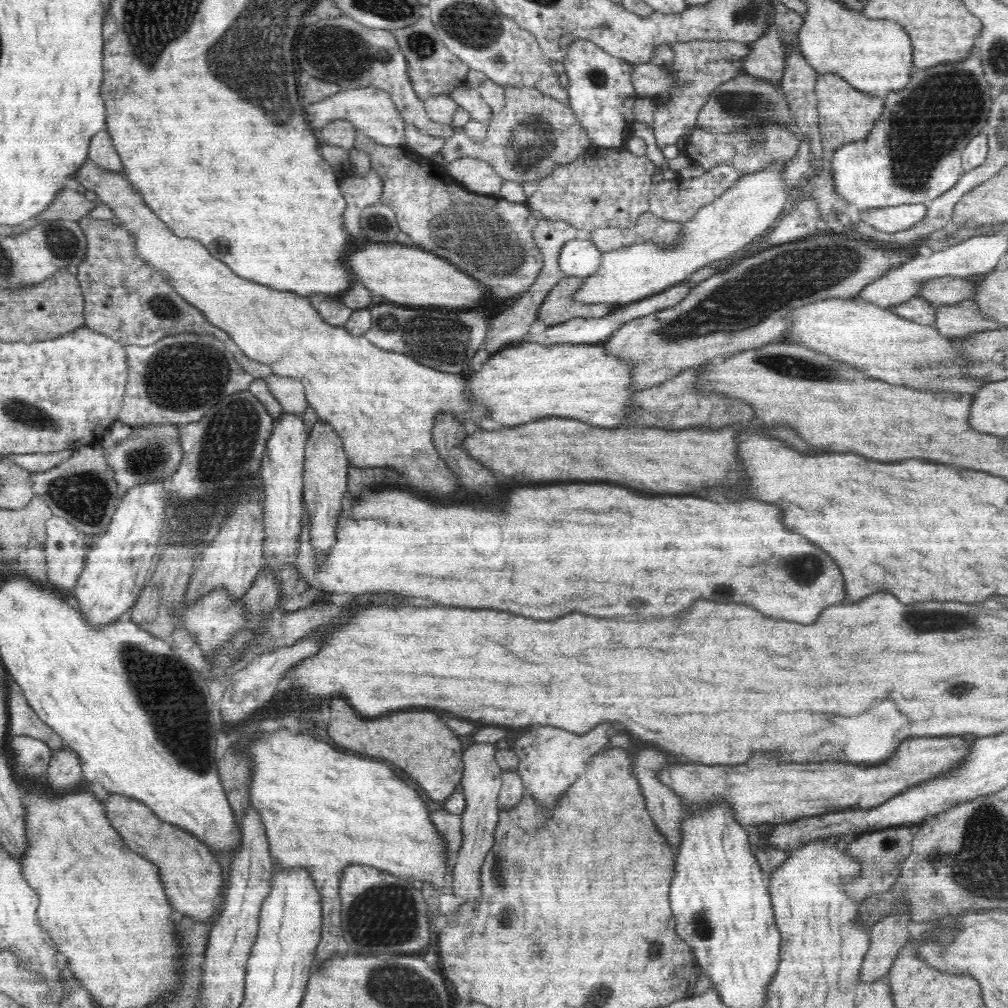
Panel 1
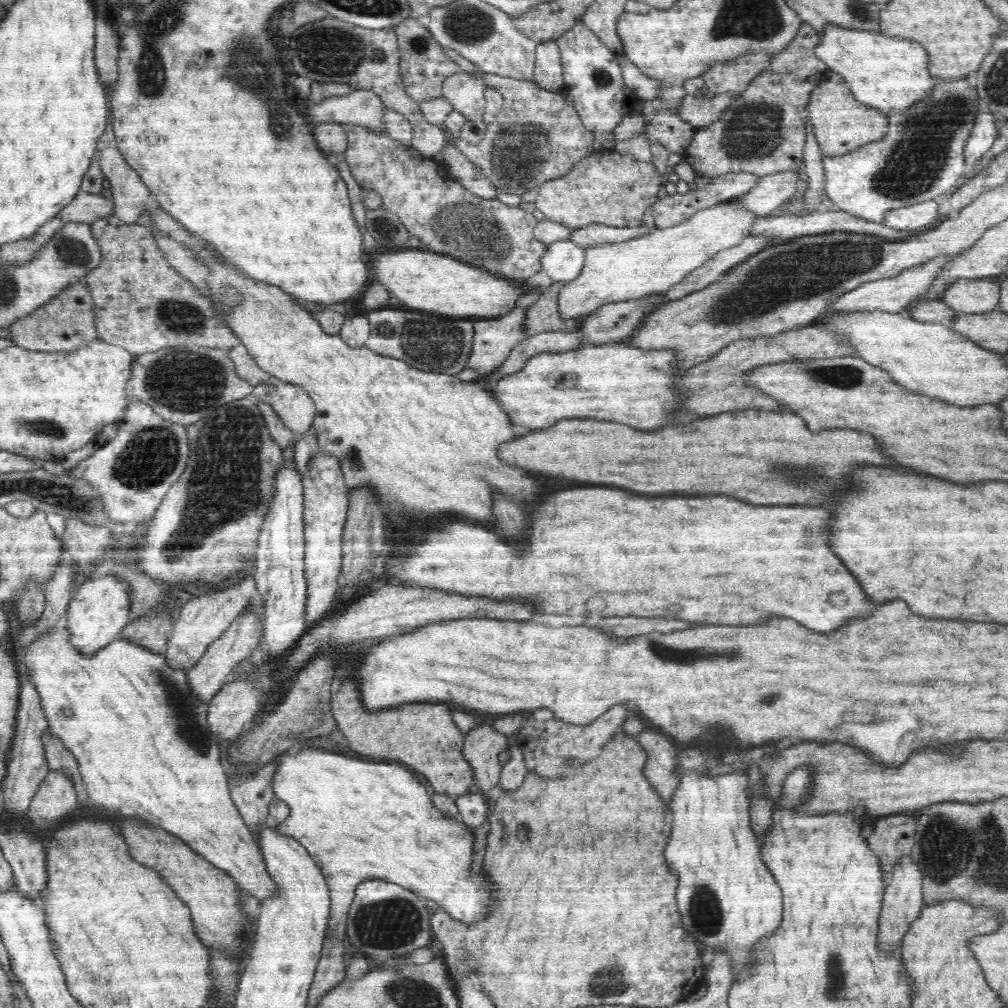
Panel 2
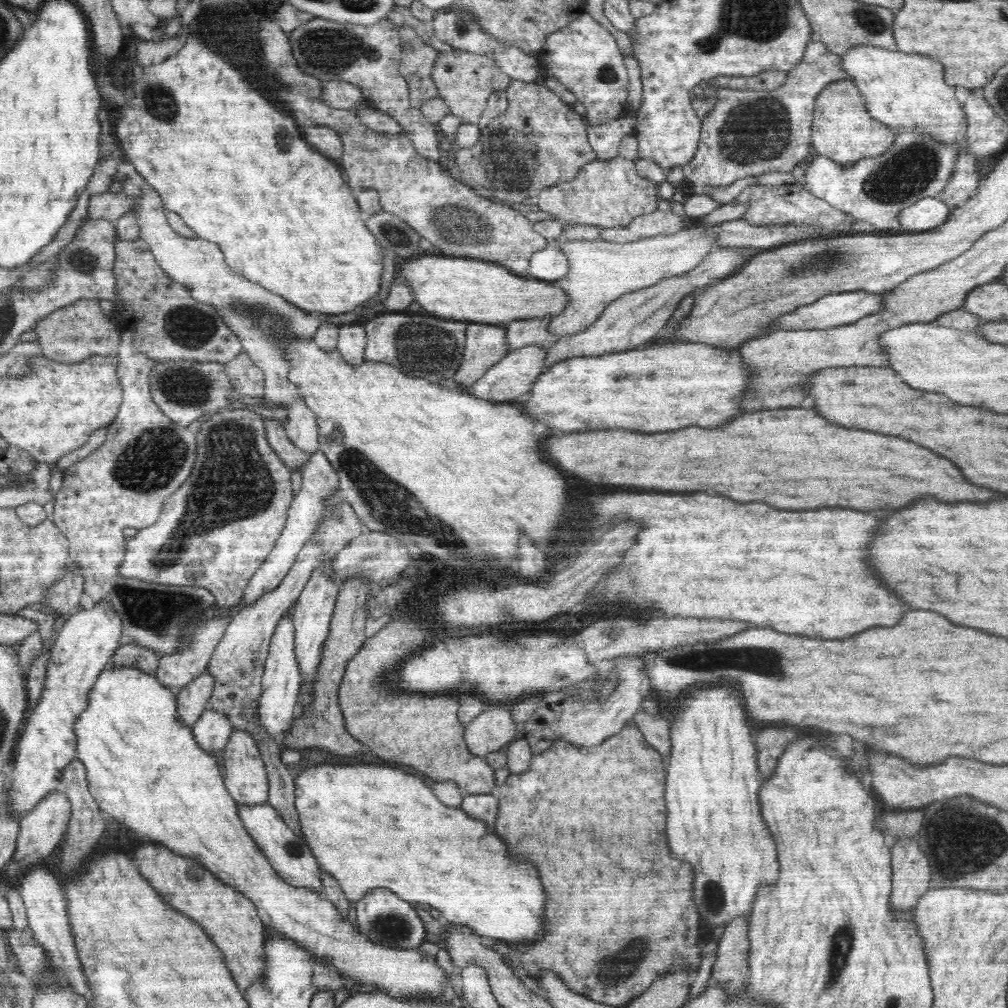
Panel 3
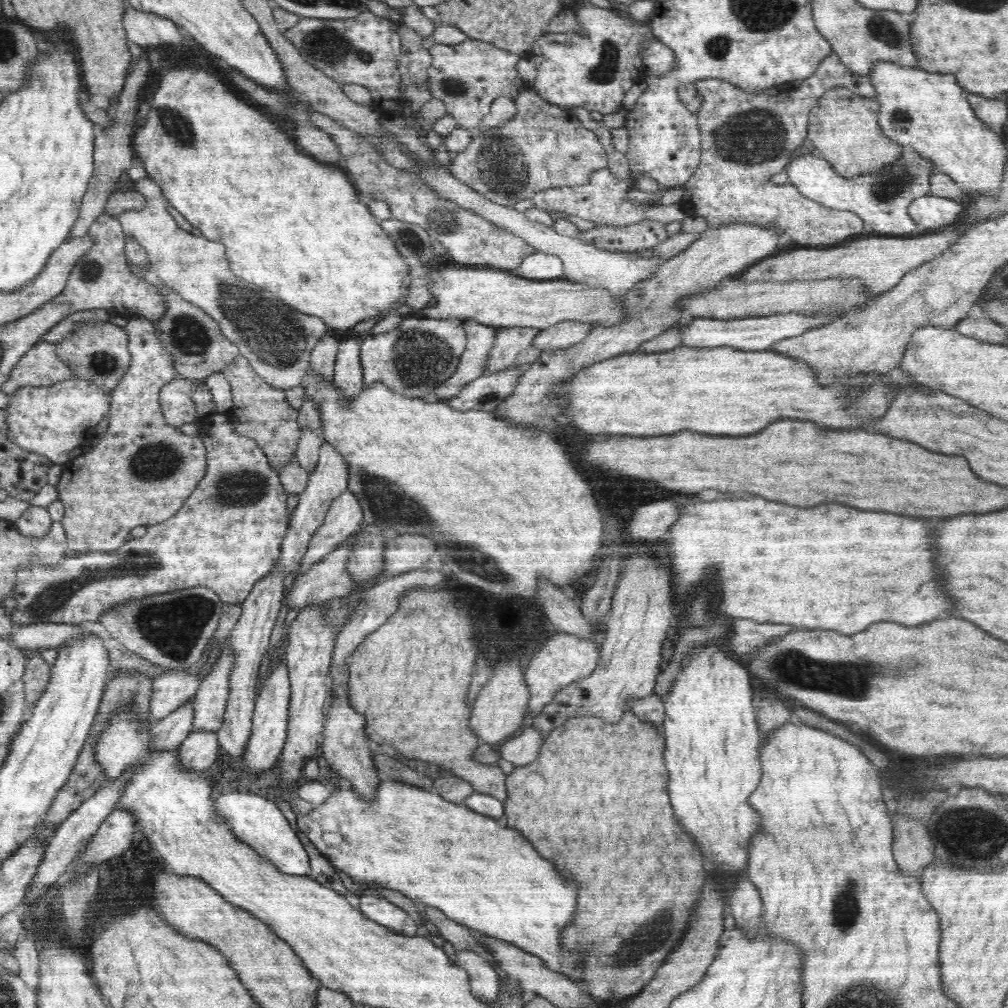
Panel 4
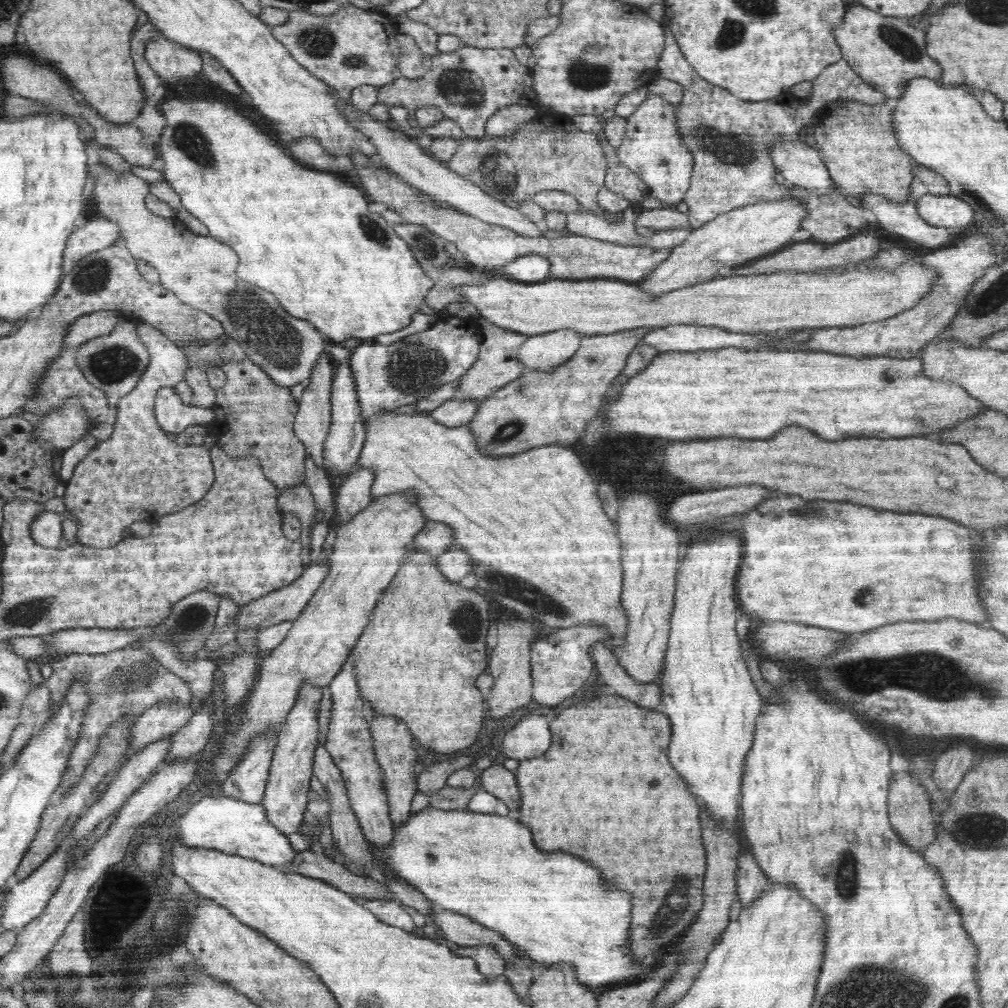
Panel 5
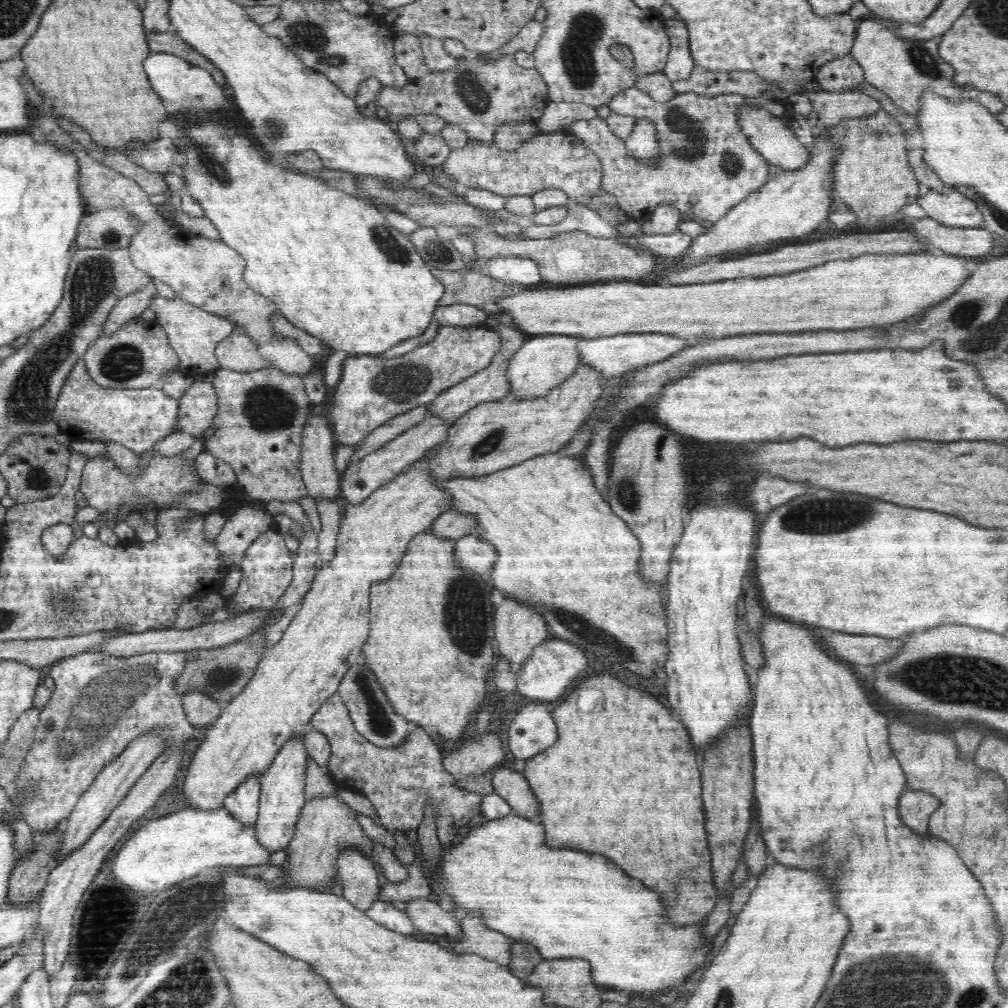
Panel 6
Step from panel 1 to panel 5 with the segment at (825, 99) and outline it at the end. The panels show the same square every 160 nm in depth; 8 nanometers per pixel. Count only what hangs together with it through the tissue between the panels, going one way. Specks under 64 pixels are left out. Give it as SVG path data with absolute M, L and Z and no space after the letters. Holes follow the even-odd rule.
M838 99L823 105L811 118L820 158L842 194L880 195L894 203L907 202L913 158L899 147L890 102L865 105Z

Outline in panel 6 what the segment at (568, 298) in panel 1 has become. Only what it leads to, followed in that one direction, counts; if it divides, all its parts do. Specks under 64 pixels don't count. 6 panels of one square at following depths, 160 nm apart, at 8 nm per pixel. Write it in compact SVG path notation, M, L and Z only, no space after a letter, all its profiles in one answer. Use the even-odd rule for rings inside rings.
M500 323L499 326L489 326L492 332L498 332L503 339L503 348L494 360L487 366L486 370L476 372L475 375L463 380L462 383L455 384L454 387L448 388L447 391L441 392L438 398L434 399L430 414L438 414L442 416L444 422L452 424L456 422L463 414L470 411L475 406L492 403L504 398L509 393L509 382L507 377L508 362L512 360L515 352L524 344L524 341L529 337L523 331L516 327L511 327Z

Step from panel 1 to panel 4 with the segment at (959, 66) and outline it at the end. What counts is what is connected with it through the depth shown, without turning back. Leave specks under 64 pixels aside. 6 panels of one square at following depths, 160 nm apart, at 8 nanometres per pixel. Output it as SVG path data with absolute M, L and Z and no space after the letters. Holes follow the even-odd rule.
M903 147L903 151L898 159L890 166L886 166L882 171L875 174L856 175L854 179L845 179L842 175L834 171L834 167L822 158L814 157L810 154L802 154L799 157L793 157L787 165L788 183L796 186L806 198L819 202L828 208L836 210L848 210L855 212L868 226L876 232L882 234L910 234L912 230L919 230L916 221L908 214L908 207L911 206L914 199L921 196L930 195L930 176L934 170L934 163L928 159L924 159L922 155L916 154L911 147Z

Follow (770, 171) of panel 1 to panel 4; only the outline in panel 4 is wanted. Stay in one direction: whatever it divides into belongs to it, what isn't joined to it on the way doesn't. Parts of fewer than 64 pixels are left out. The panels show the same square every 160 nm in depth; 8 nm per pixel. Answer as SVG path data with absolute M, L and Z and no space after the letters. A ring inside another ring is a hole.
M426 166L422 170L422 176L426 178L428 187L436 188L444 199L448 199L460 207L468 209L468 211L474 211L476 214L482 215L484 219L512 231L516 237L523 239L536 251L558 256L563 263L562 279L586 284L588 288L607 288L615 299L622 299L624 294L635 284L638 284L640 280L648 280L662 264L669 260L669 258L661 258L660 256L652 256L652 258L633 256L633 254L627 254L626 251L606 251L596 248L592 244L583 244L578 239L560 235L552 227L528 220L522 211L510 210L510 207L494 204L466 183L457 178L452 178L446 170L436 170L436 168ZM558 323L550 328L542 329L532 340L532 346L542 352L563 350L584 340L592 327L588 323Z

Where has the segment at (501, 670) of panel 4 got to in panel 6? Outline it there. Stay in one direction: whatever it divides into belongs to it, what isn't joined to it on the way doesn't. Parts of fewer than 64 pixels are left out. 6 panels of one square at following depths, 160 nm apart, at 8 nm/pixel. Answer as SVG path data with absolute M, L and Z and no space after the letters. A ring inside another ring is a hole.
M508 597L506 600L502 600L502 604L496 608L493 622L500 655L508 660L510 670L517 676L522 664L532 654L533 648L548 638L547 621L530 605L524 606L522 601L512 600Z

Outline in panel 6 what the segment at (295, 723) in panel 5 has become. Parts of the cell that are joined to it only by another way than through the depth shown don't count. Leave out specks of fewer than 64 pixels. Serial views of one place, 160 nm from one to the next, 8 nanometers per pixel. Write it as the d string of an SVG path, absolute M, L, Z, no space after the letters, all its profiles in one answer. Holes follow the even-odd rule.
M303 737L294 738L290 743L284 744L279 755L275 757L271 766L261 776L259 813L254 825L256 840L260 843L261 848L269 852L269 855L286 849L292 840L302 807L306 804L304 790L308 757L309 753L303 742Z

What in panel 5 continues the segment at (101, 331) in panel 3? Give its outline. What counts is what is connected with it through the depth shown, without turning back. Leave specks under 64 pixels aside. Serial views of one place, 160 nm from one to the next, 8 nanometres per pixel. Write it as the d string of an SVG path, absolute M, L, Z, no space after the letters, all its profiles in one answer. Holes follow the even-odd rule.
M126 317L118 322L110 333L88 340L75 352L75 361L90 384L106 395L107 404L116 406L122 396L137 387L149 363L146 344L138 333L138 325Z

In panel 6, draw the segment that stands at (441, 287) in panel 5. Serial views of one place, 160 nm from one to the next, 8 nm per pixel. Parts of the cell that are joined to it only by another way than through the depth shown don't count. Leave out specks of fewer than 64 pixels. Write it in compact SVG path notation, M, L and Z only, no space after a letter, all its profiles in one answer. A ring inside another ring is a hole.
M468 268L458 272L432 270L434 275L444 285L444 296L440 298L439 306L468 304L483 310L495 308L500 298L512 296L528 286L516 283L502 283L493 279L477 268Z

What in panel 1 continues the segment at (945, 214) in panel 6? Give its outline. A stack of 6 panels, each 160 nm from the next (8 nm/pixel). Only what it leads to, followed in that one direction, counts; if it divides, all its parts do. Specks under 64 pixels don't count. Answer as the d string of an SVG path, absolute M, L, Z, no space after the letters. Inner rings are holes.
M927 204L900 205L859 211L859 220L882 232L894 233L919 223L927 213Z

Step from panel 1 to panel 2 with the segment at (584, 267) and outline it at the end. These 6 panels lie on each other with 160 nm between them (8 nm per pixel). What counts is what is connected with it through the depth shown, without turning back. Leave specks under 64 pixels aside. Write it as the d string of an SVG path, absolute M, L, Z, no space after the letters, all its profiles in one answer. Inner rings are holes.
M570 239L558 240L547 246L541 260L542 270L554 283L567 283L580 276L585 264L585 250Z

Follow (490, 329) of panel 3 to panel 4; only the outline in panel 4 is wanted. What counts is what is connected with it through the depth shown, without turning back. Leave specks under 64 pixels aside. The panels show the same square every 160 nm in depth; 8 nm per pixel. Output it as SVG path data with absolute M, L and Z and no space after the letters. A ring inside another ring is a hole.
M465 319L463 327L467 331L467 347L454 375L434 389L438 400L454 398L464 385L486 373L485 361L496 342L498 329L474 319Z

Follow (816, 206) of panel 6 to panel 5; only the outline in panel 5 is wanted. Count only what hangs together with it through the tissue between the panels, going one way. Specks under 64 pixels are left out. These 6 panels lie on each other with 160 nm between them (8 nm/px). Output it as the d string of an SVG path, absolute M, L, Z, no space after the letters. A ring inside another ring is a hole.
M784 198L744 205L718 215L700 228L693 229L688 239L676 247L664 263L638 283L639 288L646 289L652 296L663 296L678 288L715 279L718 272L730 266L782 250L790 245L796 231L802 229L802 220L808 213L802 200Z

